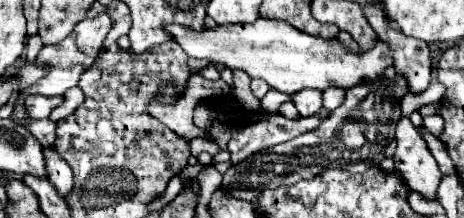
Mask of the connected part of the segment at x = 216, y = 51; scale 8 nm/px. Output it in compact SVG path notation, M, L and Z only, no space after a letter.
M258 17L248 25L218 25L216 29L188 29L184 25L164 25L164 31L172 35L186 51L188 57L208 59L212 63L222 63L226 67L246 71L250 77L264 79L272 89L282 93L298 93L298 85L306 85L302 89L318 89L324 91L328 87L350 89L364 79L376 79L384 69L392 65L392 55L386 43L378 41L374 49L366 53L348 53L338 39L320 39L308 33L298 31L296 27L284 21L272 21Z

